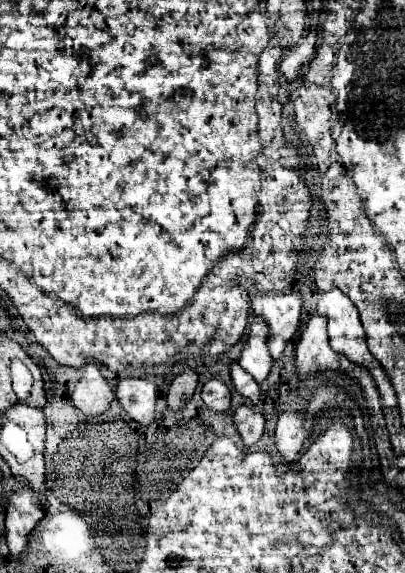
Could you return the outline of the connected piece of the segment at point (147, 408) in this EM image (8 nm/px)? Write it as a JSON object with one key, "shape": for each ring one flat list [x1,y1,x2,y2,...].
{"shape":[[125,378,119,382,115,392,121,408,131,420,141,426,149,426,155,420,155,400,157,388,151,380]]}

